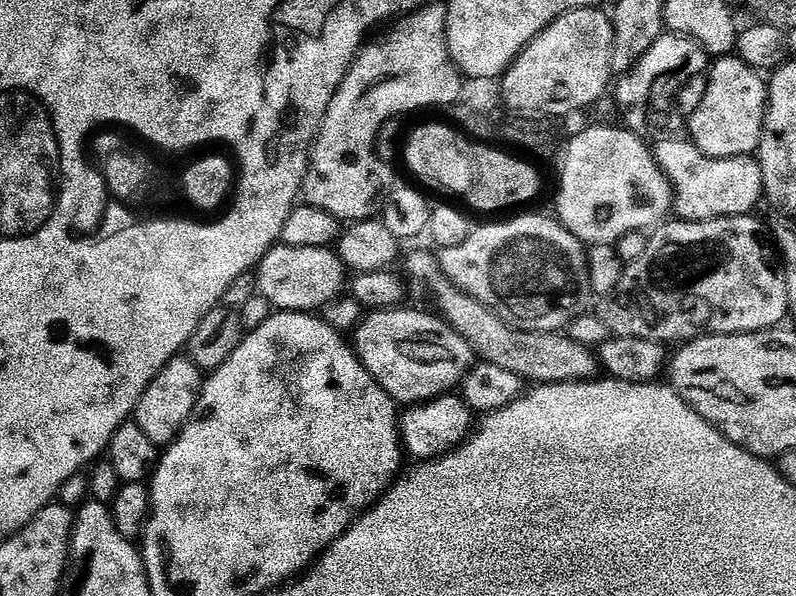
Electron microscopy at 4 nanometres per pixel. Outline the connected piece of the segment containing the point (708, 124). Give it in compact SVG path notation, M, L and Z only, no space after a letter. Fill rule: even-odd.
M729 54L717 59L707 73L708 85L700 105L692 112L688 128L690 139L707 156L725 160L735 156L751 156L759 149L764 133L764 112L768 108L768 86L765 77L745 60Z

